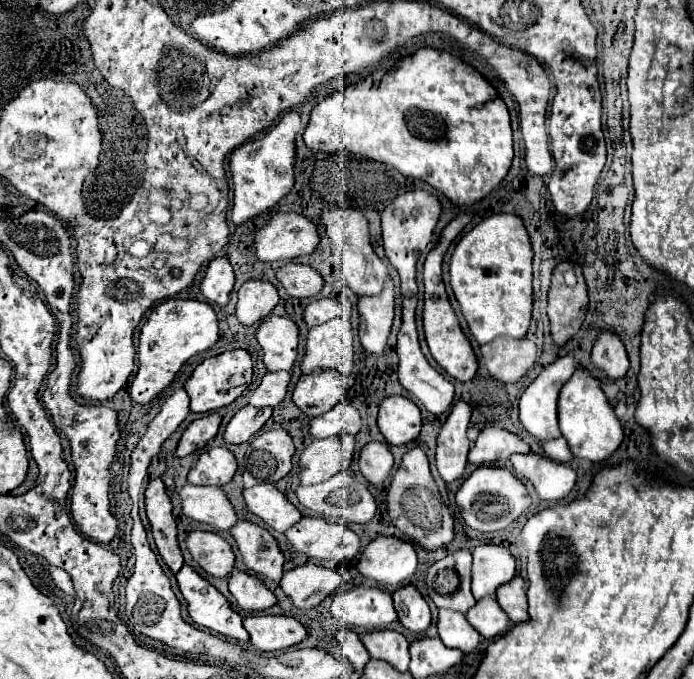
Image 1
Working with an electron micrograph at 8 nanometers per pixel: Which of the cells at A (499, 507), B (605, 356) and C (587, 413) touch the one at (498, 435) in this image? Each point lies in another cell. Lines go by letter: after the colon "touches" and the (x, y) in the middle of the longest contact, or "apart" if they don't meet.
A: touches (489, 464)
B: apart
C: apart

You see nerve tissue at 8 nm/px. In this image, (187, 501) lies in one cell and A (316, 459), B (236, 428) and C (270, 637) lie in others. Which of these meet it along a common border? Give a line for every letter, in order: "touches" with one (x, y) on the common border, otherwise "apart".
A: apart
B: apart
C: apart

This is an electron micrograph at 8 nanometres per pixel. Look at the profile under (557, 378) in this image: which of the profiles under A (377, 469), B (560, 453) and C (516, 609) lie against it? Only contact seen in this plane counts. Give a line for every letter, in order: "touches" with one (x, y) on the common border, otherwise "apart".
A: apart
B: touches (551, 439)
C: apart

